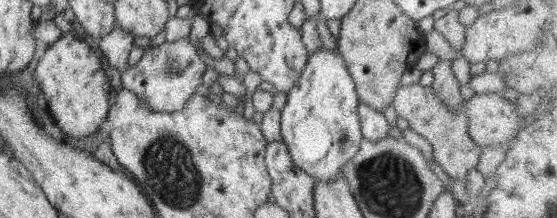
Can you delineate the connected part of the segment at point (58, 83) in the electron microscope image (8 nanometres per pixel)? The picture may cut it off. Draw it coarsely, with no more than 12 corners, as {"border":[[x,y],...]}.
{"border":[[69,32],[35,77],[65,137],[106,124],[111,85],[99,57]]}

